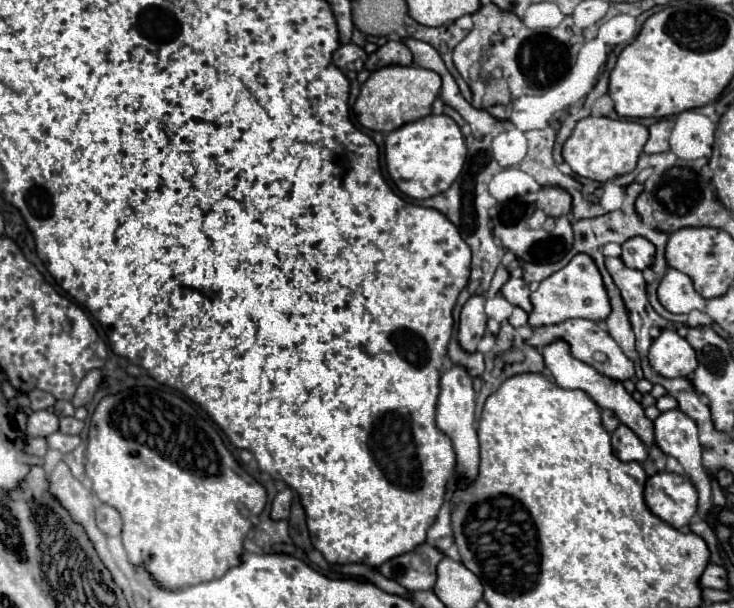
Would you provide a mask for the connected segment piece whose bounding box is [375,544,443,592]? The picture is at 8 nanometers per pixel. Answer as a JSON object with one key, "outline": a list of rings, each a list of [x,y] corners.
{"outline":[[[421,544],[415,550],[401,554],[383,566],[375,568],[389,580],[399,582],[407,590],[431,590],[435,584],[435,568],[443,554],[429,544]]]}

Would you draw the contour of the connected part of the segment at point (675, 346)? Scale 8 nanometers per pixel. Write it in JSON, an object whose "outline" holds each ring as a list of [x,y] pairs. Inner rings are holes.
{"outline":[[[661,330],[661,336],[655,338],[651,348],[649,348],[649,362],[651,362],[653,370],[665,378],[687,378],[697,368],[695,350],[675,330]]]}

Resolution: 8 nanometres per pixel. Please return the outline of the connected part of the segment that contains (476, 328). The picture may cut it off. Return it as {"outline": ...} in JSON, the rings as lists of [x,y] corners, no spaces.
{"outline":[[[469,296],[469,300],[461,308],[457,338],[467,352],[477,350],[477,344],[487,330],[487,314],[483,306],[485,306],[485,296]]]}

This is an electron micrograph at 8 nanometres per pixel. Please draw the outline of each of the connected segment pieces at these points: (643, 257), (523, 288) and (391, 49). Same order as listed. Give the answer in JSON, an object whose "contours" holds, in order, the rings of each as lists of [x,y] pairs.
{"contours":[[[[635,236],[631,240],[627,240],[623,244],[623,254],[621,254],[621,260],[629,266],[629,268],[635,268],[635,270],[645,270],[653,264],[655,260],[655,248],[649,240],[641,238],[641,236]]],[[[509,278],[505,284],[503,284],[503,288],[501,288],[501,294],[513,304],[513,306],[519,306],[519,308],[523,308],[525,312],[531,312],[531,300],[529,300],[529,294],[531,294],[531,290],[529,290],[529,286],[527,286],[527,282],[523,280],[523,278]]],[[[387,42],[385,46],[381,46],[379,50],[375,50],[367,58],[365,68],[369,72],[375,72],[377,68],[383,68],[383,66],[391,66],[391,64],[409,66],[411,62],[413,62],[413,56],[411,56],[409,48],[403,42]]]]}

